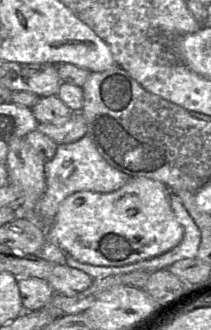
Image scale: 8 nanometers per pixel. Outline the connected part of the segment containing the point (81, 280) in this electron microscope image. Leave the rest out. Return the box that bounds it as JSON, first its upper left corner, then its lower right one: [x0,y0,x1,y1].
[46,264,93,296]

